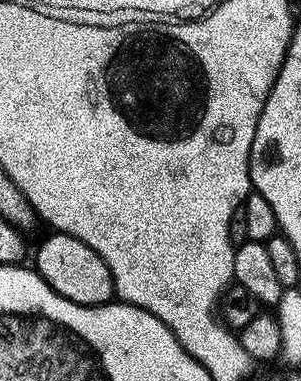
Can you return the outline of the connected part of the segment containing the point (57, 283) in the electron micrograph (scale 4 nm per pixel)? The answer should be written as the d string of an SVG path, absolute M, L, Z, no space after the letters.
M61 233L51 234L51 239L38 251L36 270L47 285L60 297L81 307L104 307L116 299L114 278L108 265L84 241Z

